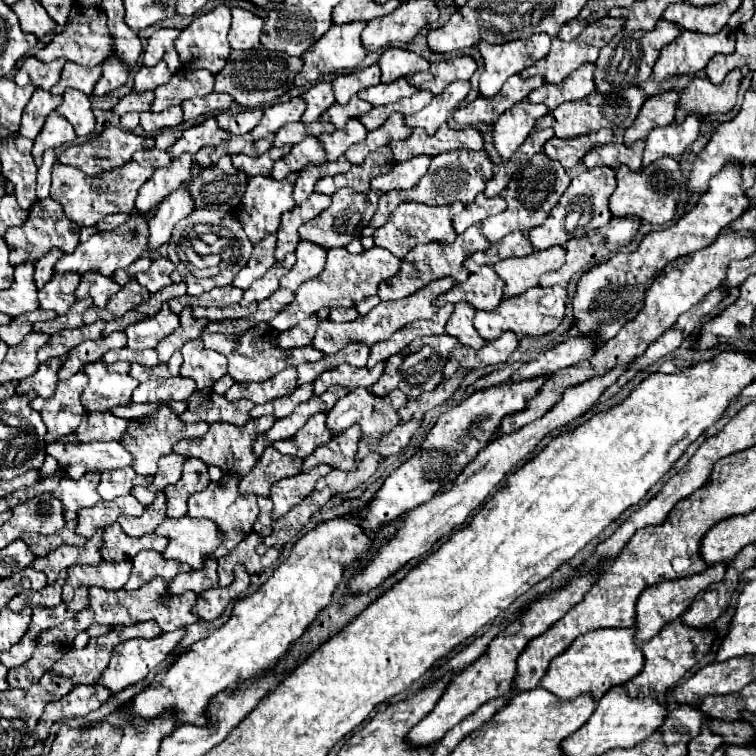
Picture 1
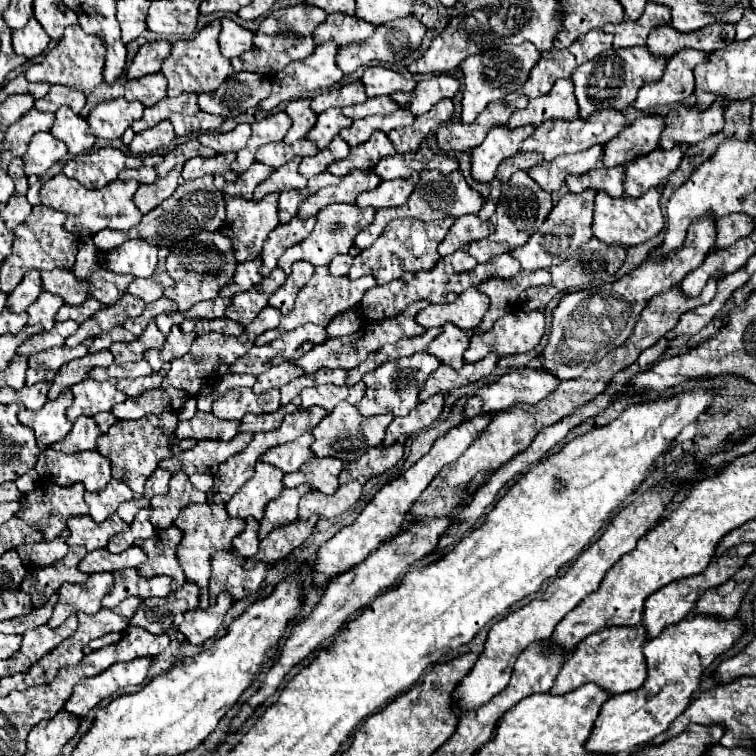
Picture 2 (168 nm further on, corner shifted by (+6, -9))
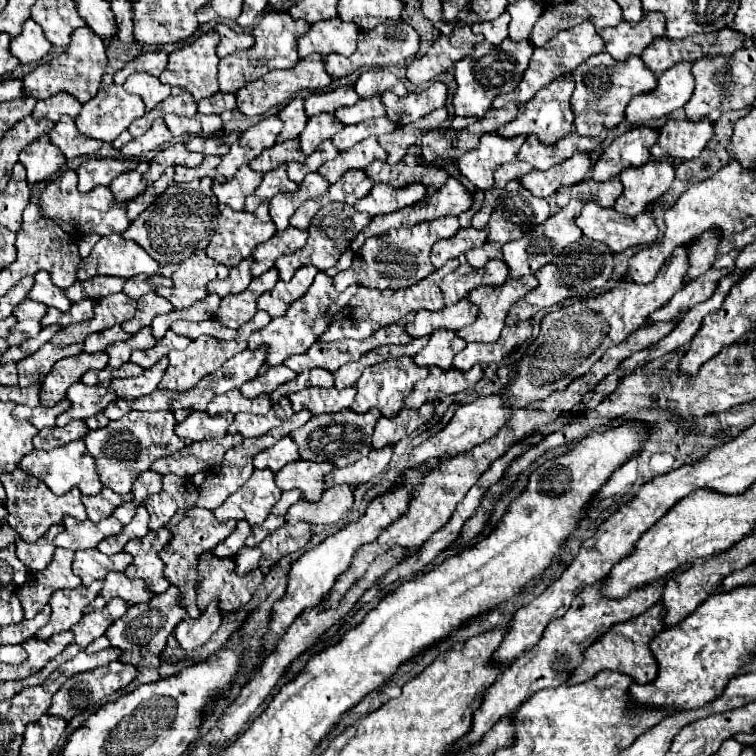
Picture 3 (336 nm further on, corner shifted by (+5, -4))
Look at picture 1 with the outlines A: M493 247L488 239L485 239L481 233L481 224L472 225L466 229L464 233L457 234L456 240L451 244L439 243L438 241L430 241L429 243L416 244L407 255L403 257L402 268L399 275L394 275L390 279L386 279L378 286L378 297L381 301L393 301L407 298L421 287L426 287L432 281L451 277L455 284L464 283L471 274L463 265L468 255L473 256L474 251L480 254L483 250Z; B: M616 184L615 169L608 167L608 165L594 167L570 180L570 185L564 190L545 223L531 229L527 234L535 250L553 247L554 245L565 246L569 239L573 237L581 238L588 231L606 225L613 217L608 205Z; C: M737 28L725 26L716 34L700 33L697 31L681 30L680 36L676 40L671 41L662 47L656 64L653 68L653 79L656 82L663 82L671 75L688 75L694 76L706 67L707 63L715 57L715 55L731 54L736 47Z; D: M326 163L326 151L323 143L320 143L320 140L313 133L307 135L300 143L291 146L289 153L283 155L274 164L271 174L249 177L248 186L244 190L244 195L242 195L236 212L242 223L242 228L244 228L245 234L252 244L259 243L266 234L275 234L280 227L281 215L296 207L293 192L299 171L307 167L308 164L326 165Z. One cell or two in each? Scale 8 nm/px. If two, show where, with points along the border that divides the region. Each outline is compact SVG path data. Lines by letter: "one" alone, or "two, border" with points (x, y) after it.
A: one
B: one
C: one
D: two, border (298, 172), (290, 172), (279, 179), (270, 176)

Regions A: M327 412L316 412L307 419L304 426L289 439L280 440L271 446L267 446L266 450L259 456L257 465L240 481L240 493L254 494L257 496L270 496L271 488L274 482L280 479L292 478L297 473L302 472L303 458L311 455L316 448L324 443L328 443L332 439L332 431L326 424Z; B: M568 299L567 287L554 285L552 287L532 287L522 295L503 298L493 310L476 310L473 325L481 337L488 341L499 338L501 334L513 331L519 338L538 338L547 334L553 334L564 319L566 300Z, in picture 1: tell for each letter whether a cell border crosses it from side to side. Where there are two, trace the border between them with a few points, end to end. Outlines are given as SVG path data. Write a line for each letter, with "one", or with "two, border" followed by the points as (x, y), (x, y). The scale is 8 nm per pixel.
A: two, border (270, 446), (273, 446), (280, 453), (300, 456), (302, 458)
B: one

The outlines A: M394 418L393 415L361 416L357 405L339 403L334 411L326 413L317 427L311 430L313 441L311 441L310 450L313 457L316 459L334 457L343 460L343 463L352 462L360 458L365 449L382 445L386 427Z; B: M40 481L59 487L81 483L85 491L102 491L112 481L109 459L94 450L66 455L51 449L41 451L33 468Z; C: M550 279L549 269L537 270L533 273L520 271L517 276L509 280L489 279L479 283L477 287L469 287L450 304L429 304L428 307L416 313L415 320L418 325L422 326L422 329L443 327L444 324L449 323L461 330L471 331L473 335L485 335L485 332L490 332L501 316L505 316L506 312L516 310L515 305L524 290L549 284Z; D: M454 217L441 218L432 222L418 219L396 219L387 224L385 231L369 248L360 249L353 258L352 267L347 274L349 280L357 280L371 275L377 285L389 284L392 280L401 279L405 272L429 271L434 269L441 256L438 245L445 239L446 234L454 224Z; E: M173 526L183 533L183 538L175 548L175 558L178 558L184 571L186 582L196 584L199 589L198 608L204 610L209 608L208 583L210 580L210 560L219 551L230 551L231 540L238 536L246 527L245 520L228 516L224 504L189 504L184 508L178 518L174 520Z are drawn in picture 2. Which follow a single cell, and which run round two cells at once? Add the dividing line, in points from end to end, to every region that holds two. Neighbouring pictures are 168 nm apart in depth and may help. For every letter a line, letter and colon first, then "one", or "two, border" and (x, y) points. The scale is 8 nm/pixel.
A: one
B: one
C: two, border (477, 287), (488, 300), (488, 306), (481, 319), (471, 330)
D: one
E: one

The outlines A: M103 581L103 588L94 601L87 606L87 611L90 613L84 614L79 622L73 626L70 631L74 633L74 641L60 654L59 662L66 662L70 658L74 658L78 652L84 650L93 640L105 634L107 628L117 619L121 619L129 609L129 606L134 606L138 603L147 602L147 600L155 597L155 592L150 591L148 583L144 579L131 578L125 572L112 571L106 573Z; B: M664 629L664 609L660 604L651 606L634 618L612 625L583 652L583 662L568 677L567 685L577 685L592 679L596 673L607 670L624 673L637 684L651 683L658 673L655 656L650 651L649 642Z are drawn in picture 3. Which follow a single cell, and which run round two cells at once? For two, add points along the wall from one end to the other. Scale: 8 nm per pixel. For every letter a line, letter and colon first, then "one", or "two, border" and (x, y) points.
A: two, border (130, 605), (122, 598), (114, 597), (105, 606), (91, 611)
B: one

